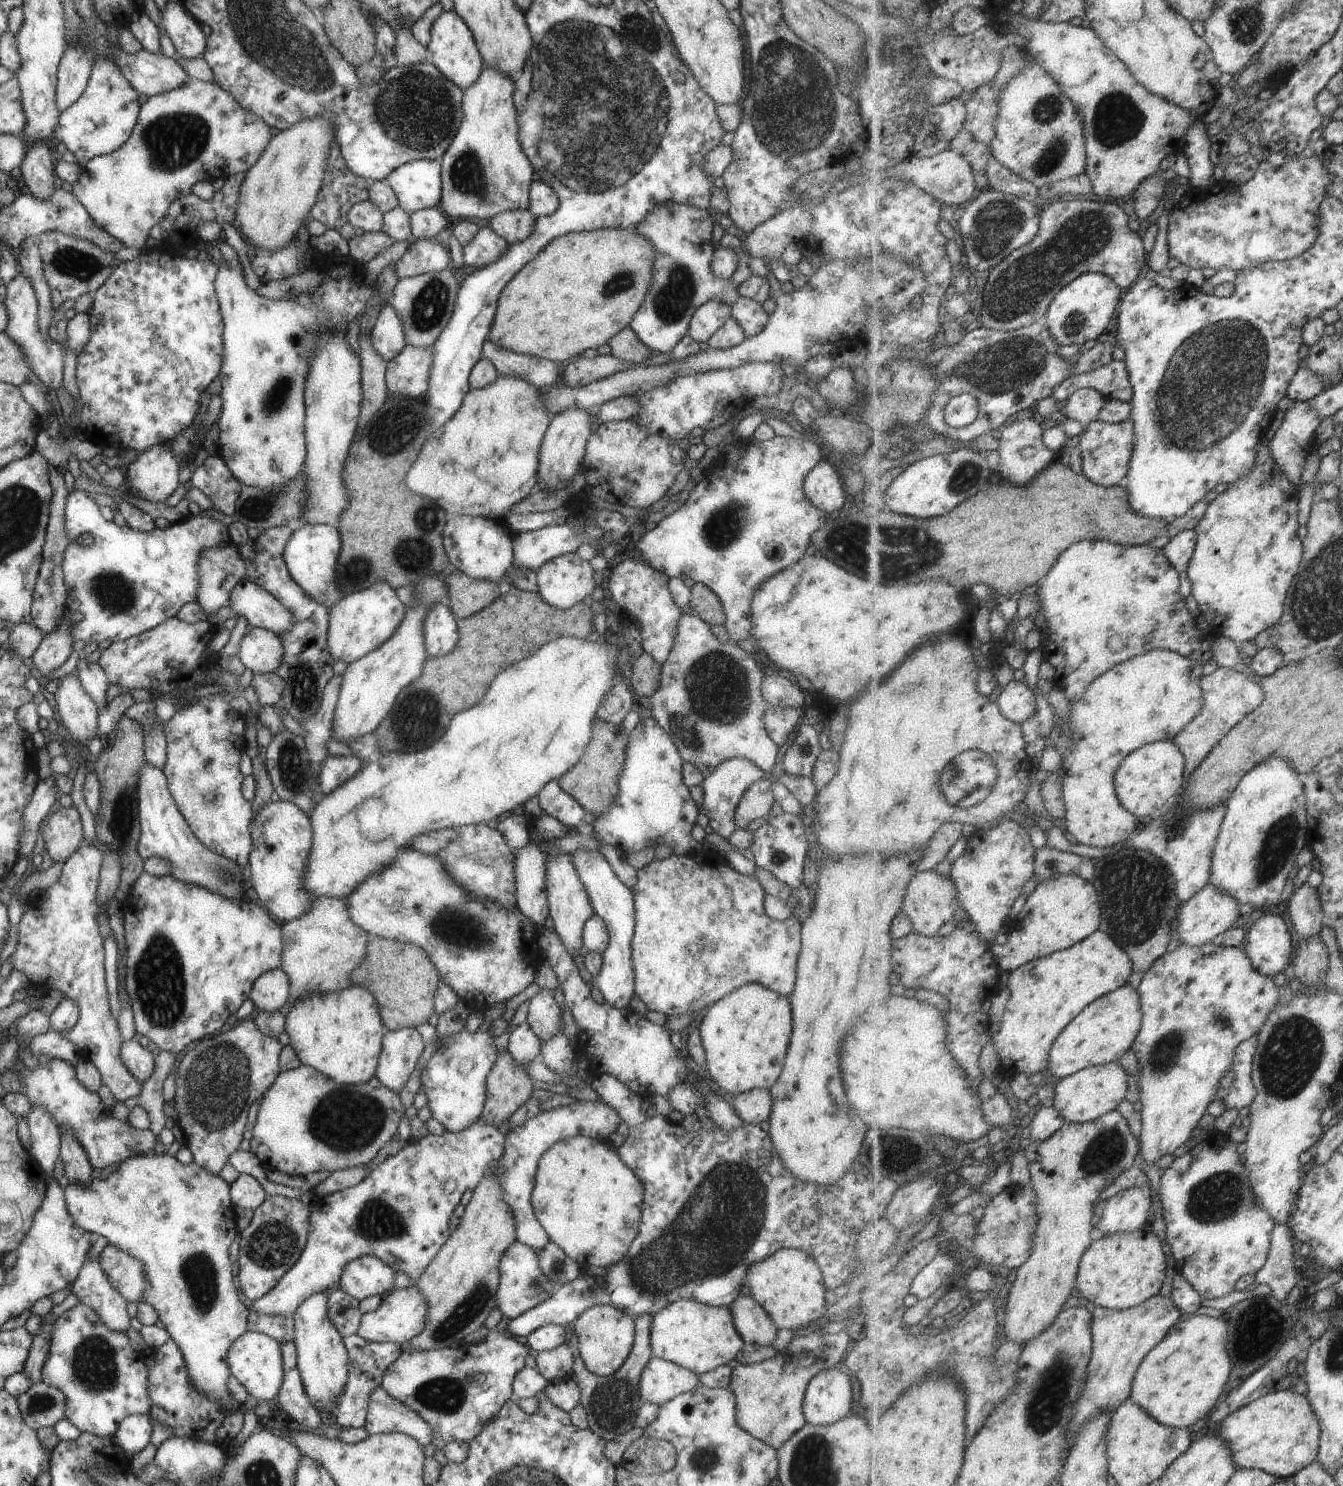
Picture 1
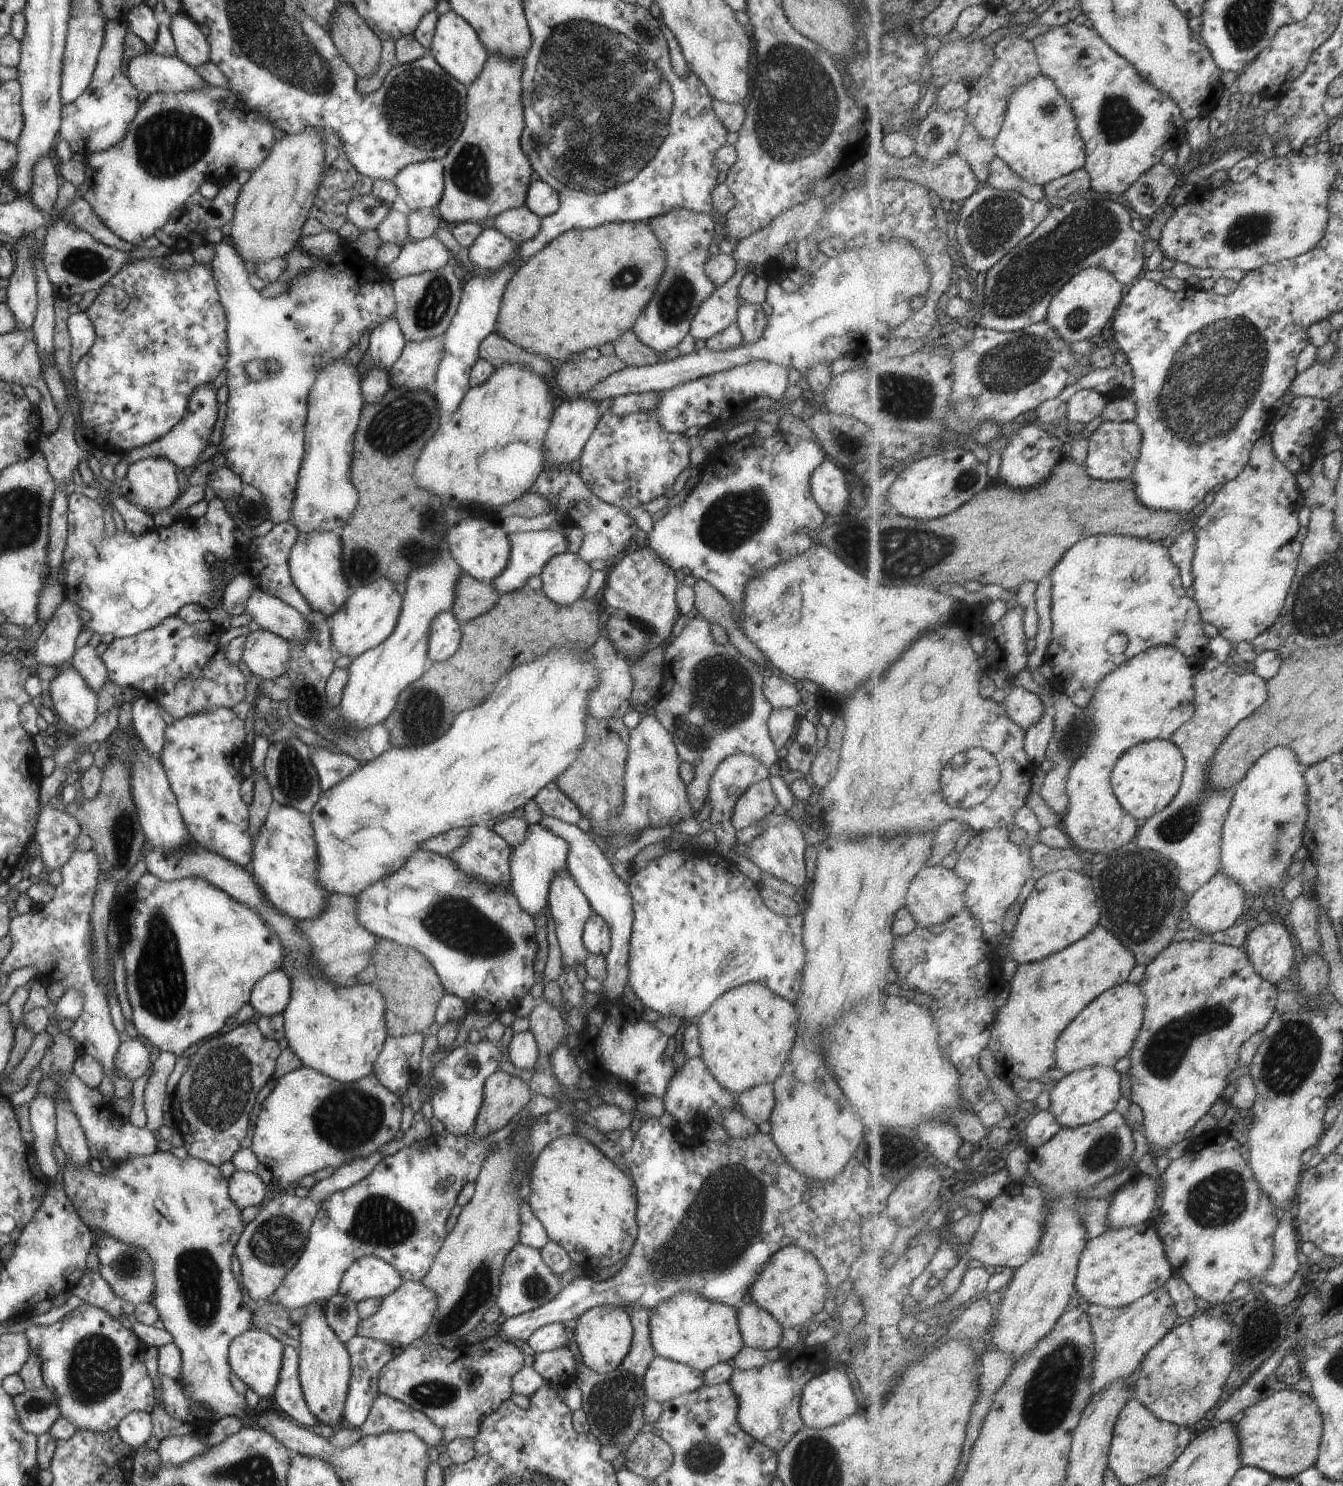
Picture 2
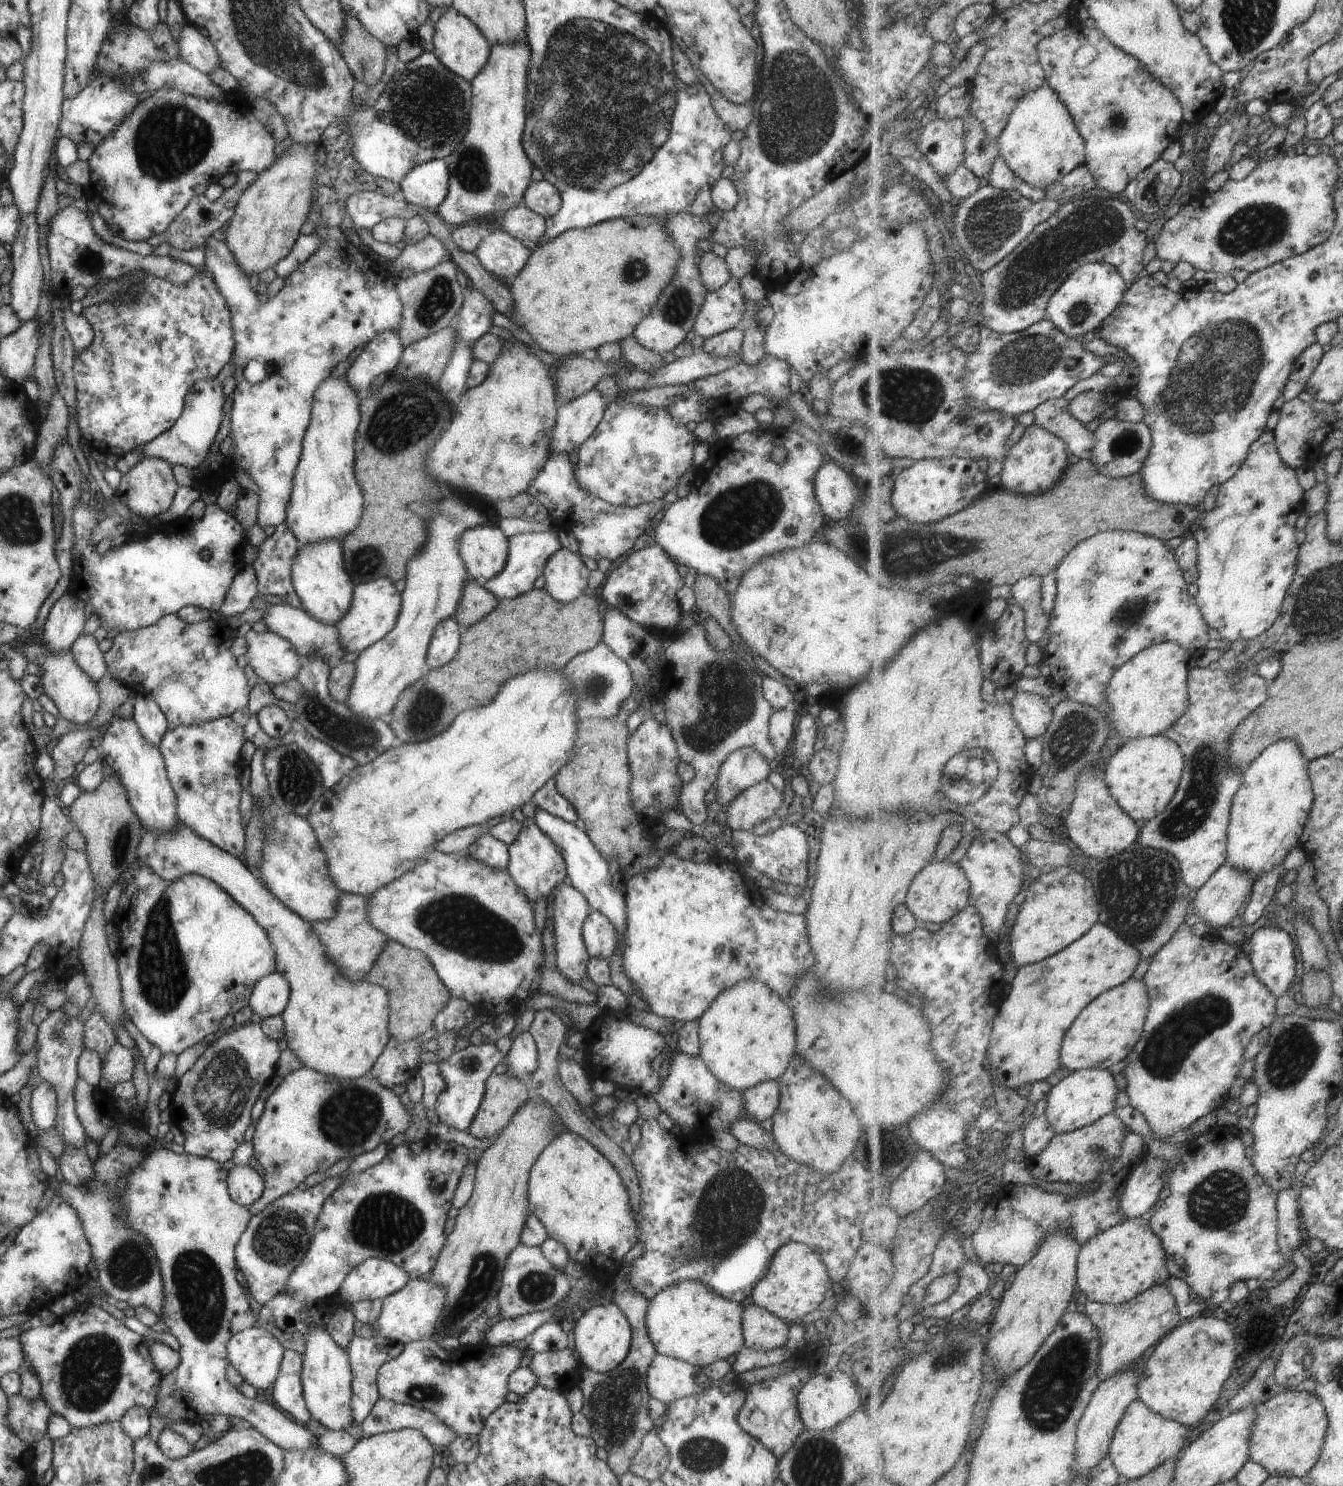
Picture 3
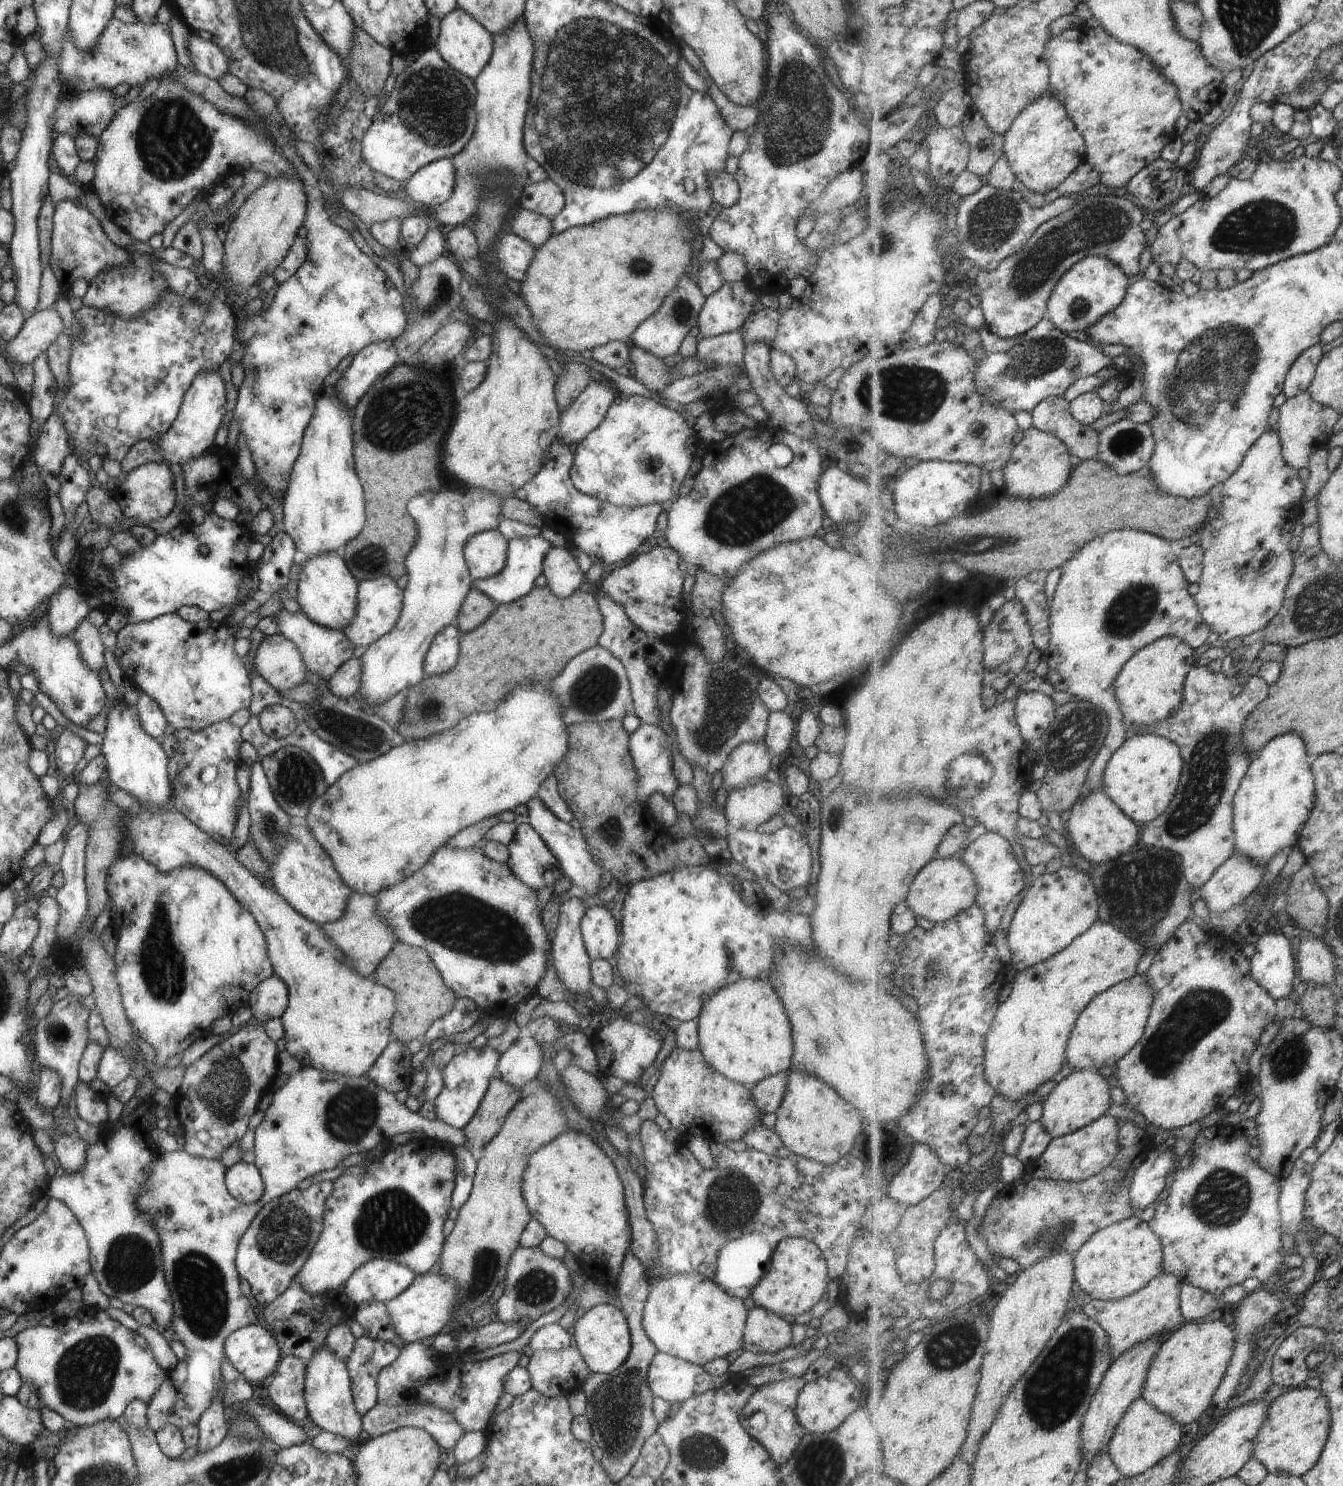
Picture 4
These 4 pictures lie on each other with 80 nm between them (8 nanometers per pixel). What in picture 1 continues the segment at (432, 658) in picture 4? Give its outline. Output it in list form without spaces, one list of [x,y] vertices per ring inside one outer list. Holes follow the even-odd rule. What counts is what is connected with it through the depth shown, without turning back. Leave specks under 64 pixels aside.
[[[434,603],[426,612],[422,633],[427,656],[440,657],[453,650],[458,632],[456,618],[447,604]]]

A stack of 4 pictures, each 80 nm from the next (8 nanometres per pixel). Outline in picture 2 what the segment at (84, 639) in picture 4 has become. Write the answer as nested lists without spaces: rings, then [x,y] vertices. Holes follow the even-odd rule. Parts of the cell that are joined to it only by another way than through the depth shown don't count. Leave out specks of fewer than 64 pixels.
[[[83,644],[81,648],[77,648],[69,662],[79,672],[79,676],[87,684],[87,688],[93,690],[95,694],[108,680],[107,670],[103,666],[103,662],[89,644]]]

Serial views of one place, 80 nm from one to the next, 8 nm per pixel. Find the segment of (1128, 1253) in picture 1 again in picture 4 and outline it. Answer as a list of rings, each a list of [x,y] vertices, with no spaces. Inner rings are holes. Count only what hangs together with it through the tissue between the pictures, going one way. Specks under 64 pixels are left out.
[[[1138,1216],[1100,1230],[1074,1254],[1076,1283],[1092,1299],[1117,1301],[1131,1296],[1163,1274],[1164,1247],[1159,1236]]]

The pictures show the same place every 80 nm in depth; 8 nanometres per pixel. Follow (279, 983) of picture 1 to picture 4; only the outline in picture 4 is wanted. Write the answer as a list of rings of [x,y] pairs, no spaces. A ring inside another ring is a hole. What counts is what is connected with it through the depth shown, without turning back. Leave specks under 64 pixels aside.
[[[275,975],[260,981],[251,990],[248,1008],[251,1015],[264,1023],[281,1017],[287,1007],[288,991],[286,985]]]

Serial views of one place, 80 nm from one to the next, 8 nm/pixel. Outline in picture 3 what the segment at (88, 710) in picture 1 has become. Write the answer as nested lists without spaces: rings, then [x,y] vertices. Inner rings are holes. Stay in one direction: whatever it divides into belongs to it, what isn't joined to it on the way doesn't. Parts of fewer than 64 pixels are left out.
[[[26,641],[18,646],[18,651],[27,663],[34,663],[41,668],[38,676],[43,693],[53,701],[59,715],[73,724],[87,724],[99,708],[99,692],[95,682],[91,682],[85,672],[75,665],[70,650],[65,652],[49,652],[39,642]]]

